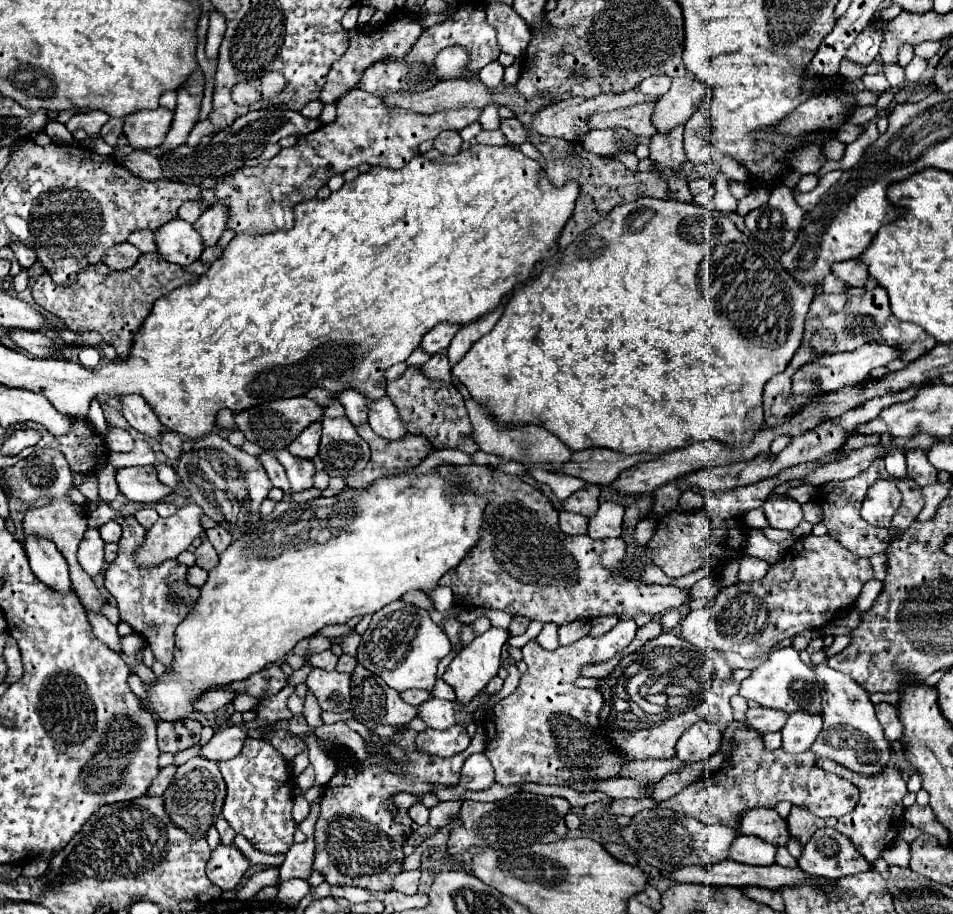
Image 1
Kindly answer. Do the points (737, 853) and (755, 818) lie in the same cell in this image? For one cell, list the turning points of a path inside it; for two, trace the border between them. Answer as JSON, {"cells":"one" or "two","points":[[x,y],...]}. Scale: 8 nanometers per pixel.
{"cells":"two","points":[[739,834],[754,836],[758,839],[764,840],[766,843],[775,844],[775,846],[778,847]]}

